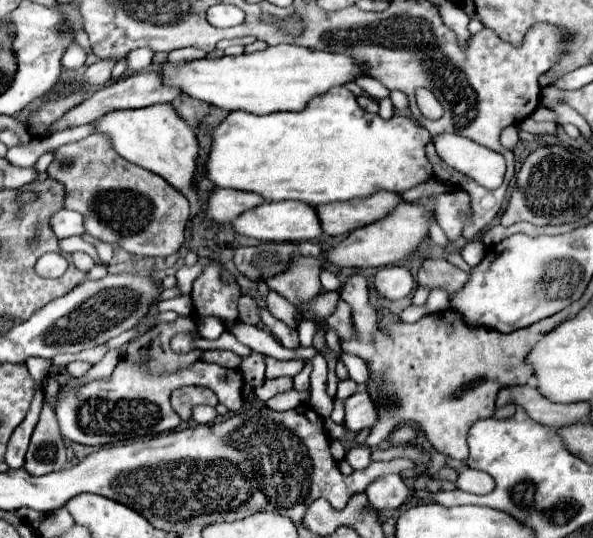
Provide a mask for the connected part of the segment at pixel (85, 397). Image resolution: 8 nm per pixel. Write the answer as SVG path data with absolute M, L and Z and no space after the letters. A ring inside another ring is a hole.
M124 357L118 361L114 373L108 379L88 381L86 385L80 385L76 393L72 393L70 387L72 375L66 371L66 367L52 365L48 375L54 377L60 385L60 393L56 397L56 415L62 435L82 445L106 445L114 441L156 435L162 431L176 429L180 425L180 417L170 407L170 393L186 385L202 385L212 389L218 395L218 401L226 405L232 413L238 413L244 405L242 373L222 369L216 363L204 363L204 361L196 361L172 373L156 373L148 369L146 361L134 363L132 359Z

